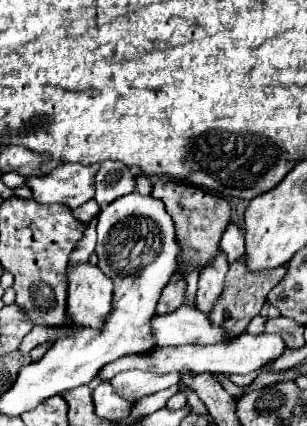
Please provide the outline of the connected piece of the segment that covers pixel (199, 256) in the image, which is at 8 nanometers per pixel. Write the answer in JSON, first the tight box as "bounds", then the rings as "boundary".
{"bounds":[151,177,231,279],"boundary":[[[165,177],[155,181],[151,197],[165,203],[165,209],[175,223],[177,243],[181,245],[181,257],[179,257],[177,273],[183,275],[183,279],[187,277],[189,271],[203,269],[205,265],[209,265],[209,261],[213,261],[213,257],[217,257],[217,253],[221,253],[219,241],[221,241],[225,227],[229,225],[229,215],[231,215],[229,203],[223,197],[211,195],[209,191],[203,191],[199,187],[183,185],[183,183],[177,183],[173,179],[165,179]]]}

